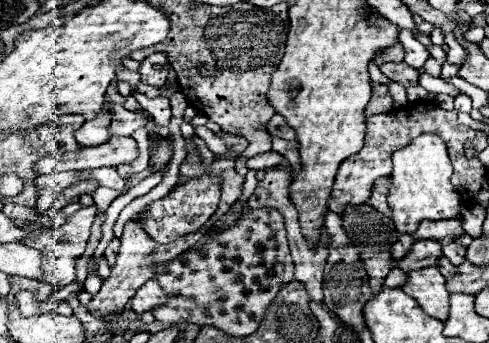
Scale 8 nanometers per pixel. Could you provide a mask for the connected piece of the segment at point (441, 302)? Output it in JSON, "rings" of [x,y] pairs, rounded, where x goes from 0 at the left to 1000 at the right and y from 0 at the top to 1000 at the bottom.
{"rings":[[[892,776],[834,793],[834,822],[822,834],[822,845],[843,863],[875,921],[904,939],[916,927],[920,857],[912,845],[912,810]]]}

